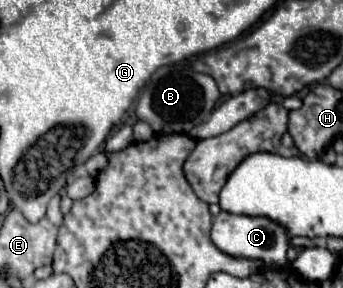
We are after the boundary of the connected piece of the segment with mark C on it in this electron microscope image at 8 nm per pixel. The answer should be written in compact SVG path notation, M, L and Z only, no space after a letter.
M221 211L217 217L213 217L211 239L227 255L259 259L259 261L265 261L273 269L287 265L285 251L289 249L291 239L287 235L287 229L269 217L247 217L247 215L233 215L233 213Z

